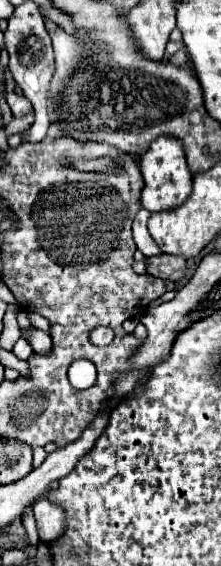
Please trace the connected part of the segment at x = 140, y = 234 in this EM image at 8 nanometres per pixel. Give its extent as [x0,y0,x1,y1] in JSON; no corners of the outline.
[133,208,161,258]

